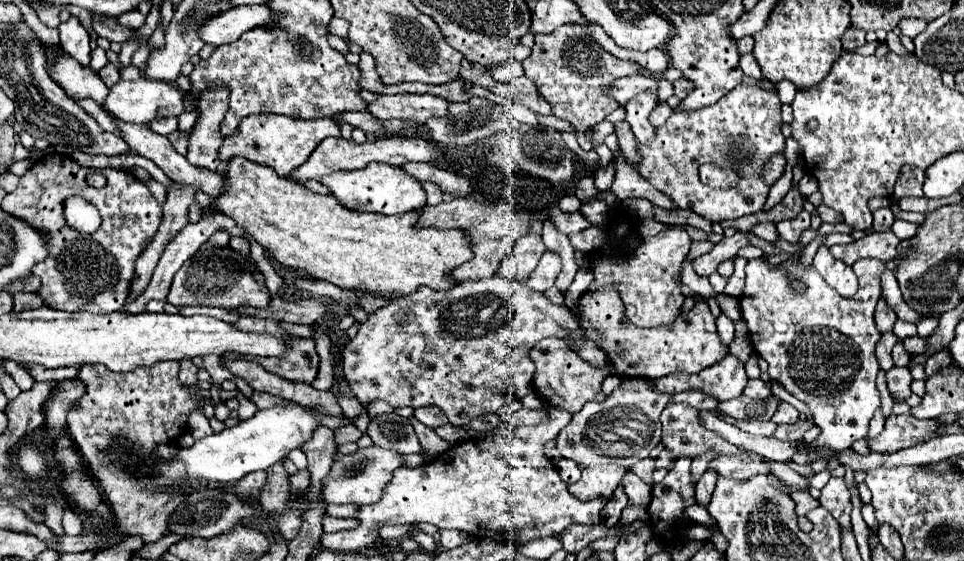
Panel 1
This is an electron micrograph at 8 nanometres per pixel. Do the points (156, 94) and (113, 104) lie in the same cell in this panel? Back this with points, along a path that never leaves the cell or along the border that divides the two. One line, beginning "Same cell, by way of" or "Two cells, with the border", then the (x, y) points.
Same cell, by way of (146, 103)

